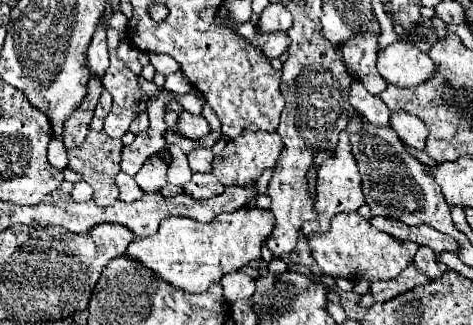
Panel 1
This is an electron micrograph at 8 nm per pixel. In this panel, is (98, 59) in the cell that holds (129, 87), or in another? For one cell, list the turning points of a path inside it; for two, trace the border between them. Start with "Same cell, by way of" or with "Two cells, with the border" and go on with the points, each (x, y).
Two cells, with the border (101, 76), (105, 75), (107, 68), (109, 68), (110, 66), (110, 56), (106, 39), (106, 31), (108, 27)

